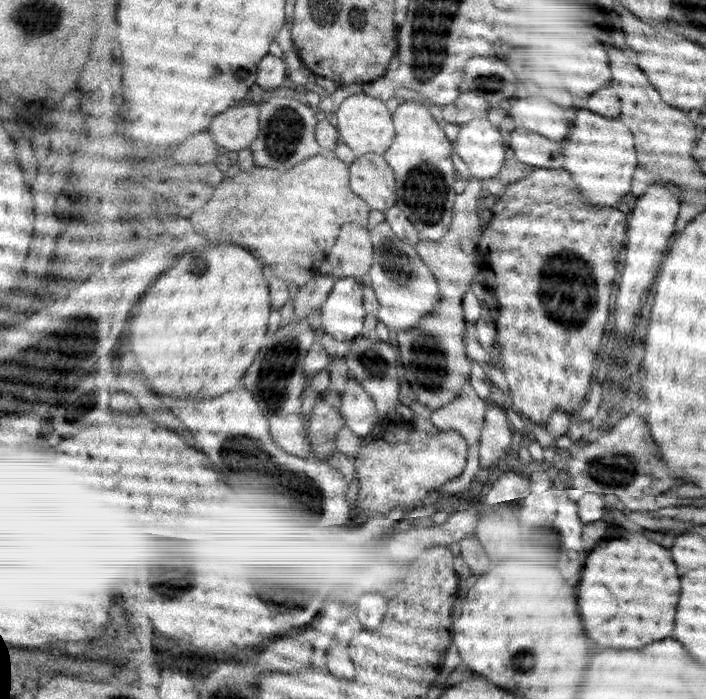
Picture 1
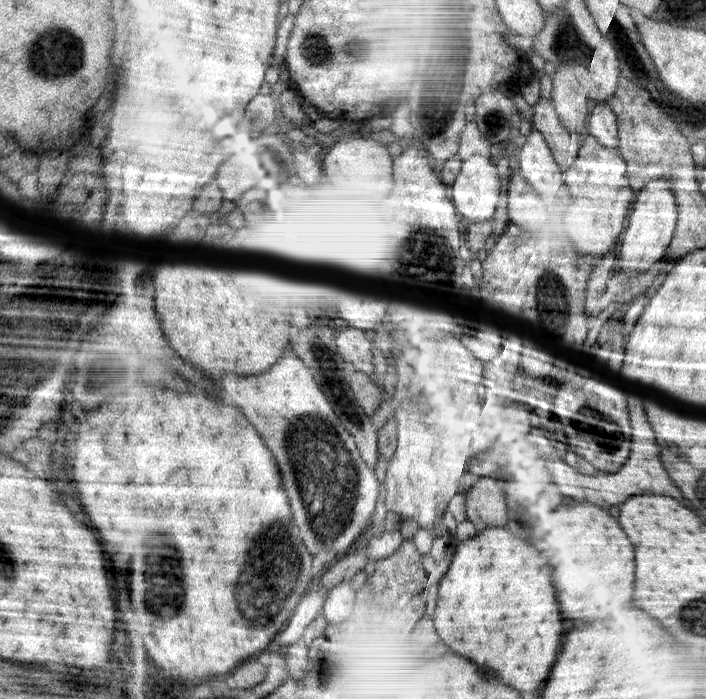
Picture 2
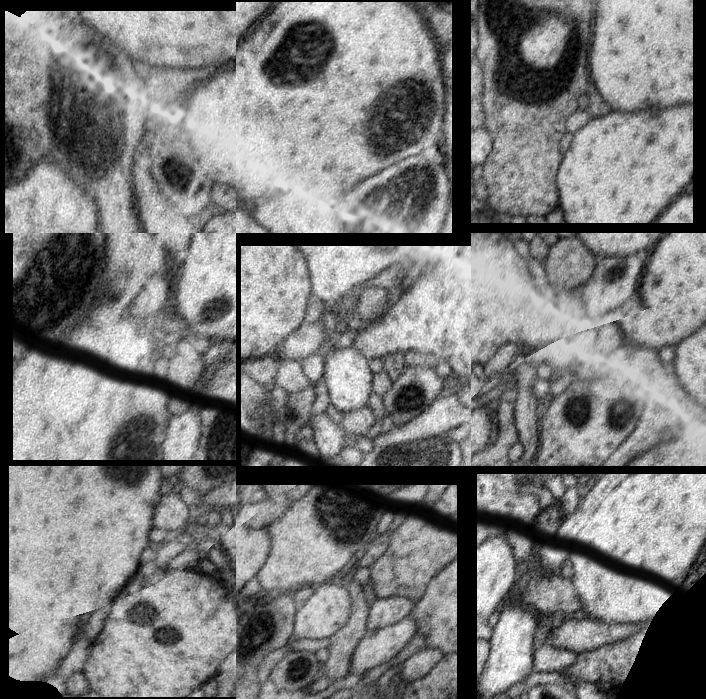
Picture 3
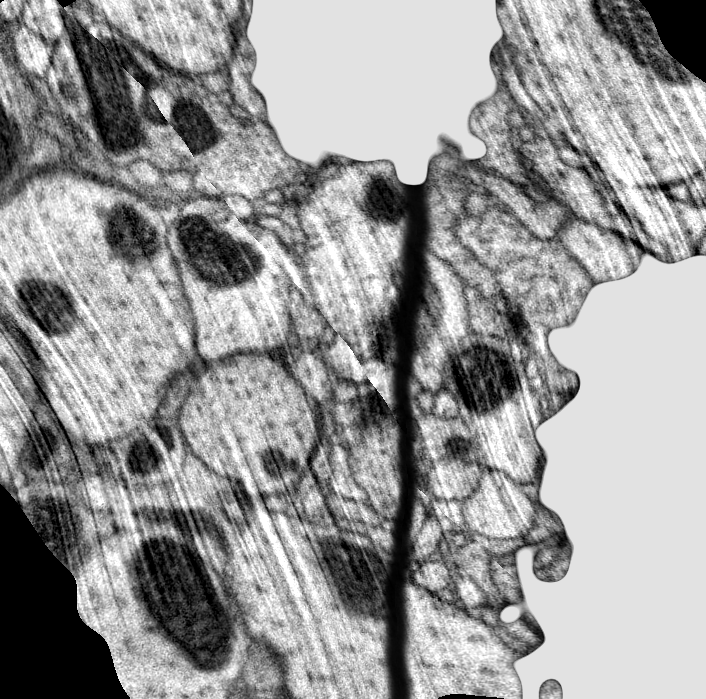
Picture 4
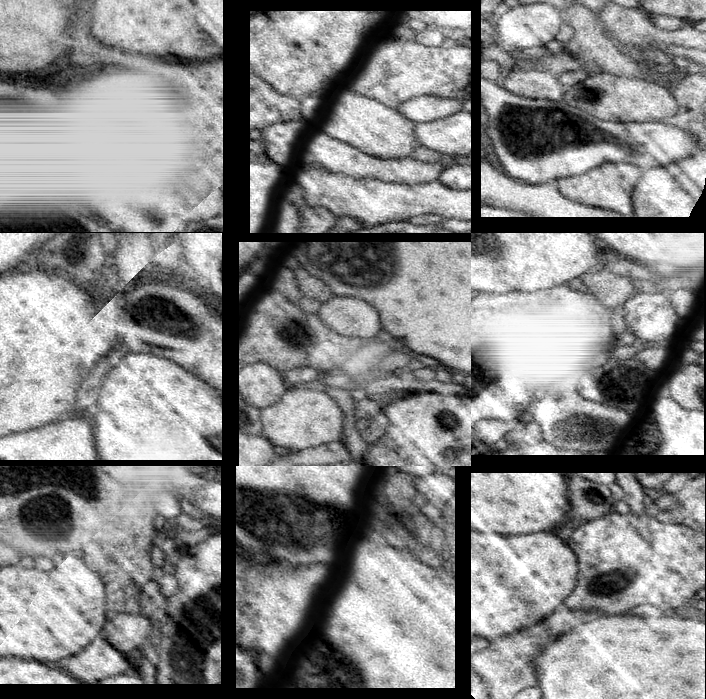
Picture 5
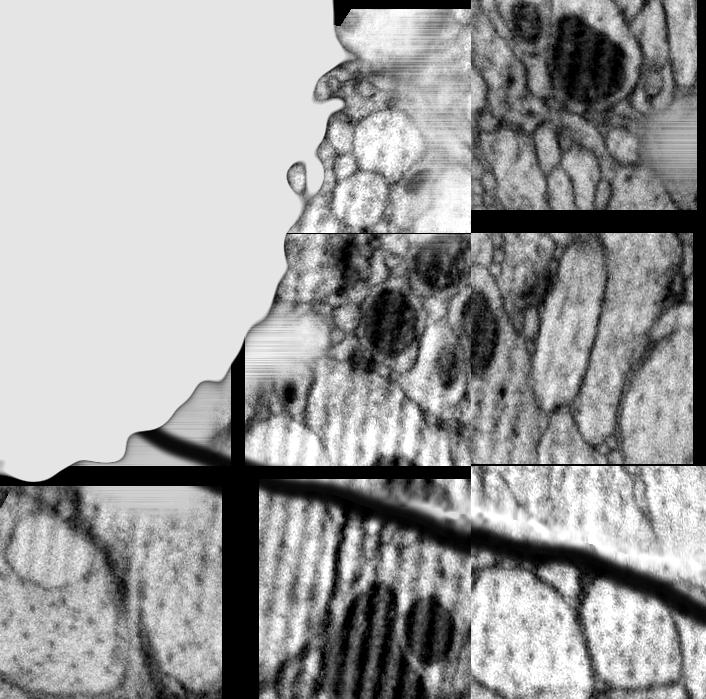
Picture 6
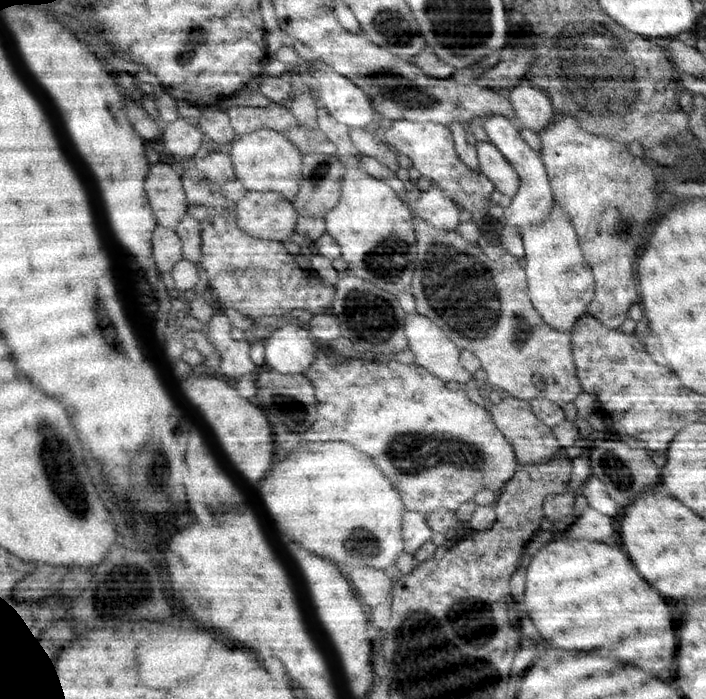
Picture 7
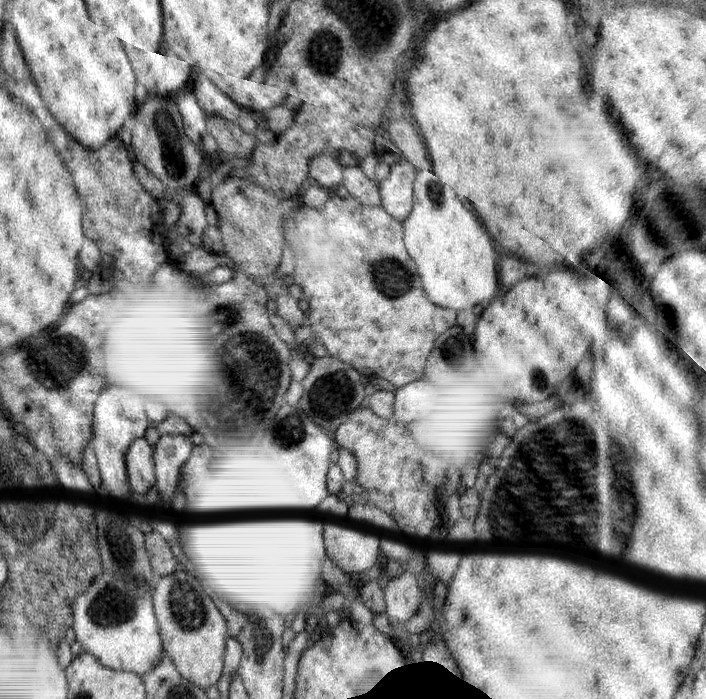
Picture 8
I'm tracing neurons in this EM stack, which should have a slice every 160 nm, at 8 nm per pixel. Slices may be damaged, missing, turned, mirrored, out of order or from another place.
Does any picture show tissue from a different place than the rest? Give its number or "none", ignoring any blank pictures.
none

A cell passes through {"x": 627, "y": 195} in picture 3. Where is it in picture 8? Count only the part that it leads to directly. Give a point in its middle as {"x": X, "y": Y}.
{"x": 214, "y": 21}

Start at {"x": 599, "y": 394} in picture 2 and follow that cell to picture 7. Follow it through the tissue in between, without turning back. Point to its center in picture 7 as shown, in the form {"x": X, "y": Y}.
{"x": 638, "y": 398}

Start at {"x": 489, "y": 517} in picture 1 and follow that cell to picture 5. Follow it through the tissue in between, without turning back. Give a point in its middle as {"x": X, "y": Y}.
{"x": 122, "y": 633}

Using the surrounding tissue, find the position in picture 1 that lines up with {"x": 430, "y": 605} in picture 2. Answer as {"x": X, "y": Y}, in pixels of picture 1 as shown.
{"x": 447, "y": 642}

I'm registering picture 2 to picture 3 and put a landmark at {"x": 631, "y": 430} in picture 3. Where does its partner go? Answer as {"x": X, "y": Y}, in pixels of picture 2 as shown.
{"x": 623, "y": 442}

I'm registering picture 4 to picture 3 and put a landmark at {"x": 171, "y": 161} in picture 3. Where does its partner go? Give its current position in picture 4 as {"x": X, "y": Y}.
{"x": 132, "y": 459}

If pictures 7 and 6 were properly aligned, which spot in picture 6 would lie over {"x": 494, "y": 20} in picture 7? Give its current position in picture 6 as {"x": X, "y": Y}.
{"x": 629, "y": 71}

